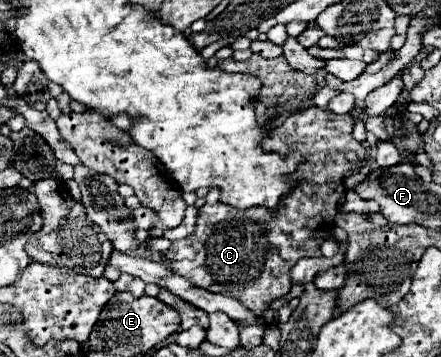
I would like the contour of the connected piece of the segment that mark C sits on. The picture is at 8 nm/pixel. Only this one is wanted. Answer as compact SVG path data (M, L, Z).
M316 106L300 110L298 114L286 118L286 122L282 126L272 130L272 138L268 138L264 142L264 146L268 150L282 154L282 156L290 154L290 152L304 154L306 162L296 170L294 178L306 180L306 182L300 182L286 198L282 198L278 210L266 210L262 206L248 208L248 210L236 210L236 208L226 206L218 200L218 196L220 196L218 190L210 190L210 194L206 196L206 204L198 210L198 224L196 224L194 234L190 234L190 238L172 242L172 246L166 252L162 252L162 258L170 264L170 270L174 270L176 274L188 278L196 286L202 286L204 290L210 290L216 294L226 294L226 296L240 300L256 316L254 324L244 326L250 336L264 334L264 328L266 328L264 312L270 310L270 304L274 300L278 300L290 292L292 266L304 256L320 256L322 254L320 244L324 242L324 236L332 228L334 218L338 214L340 198L346 192L344 180L340 180L340 178L344 178L346 170L360 170L360 164L352 164L346 160L346 152L354 150L358 154L360 162L366 158L366 150L362 148L362 144L352 138L352 128L354 128L354 118L350 114L338 116L338 114L320 110Z

